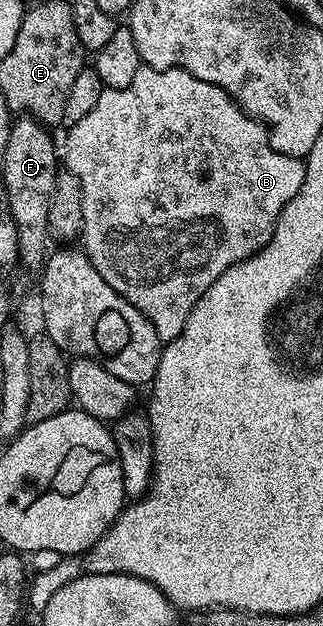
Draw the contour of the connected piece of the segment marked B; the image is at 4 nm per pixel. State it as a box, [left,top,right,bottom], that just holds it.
[63,65,305,343]

